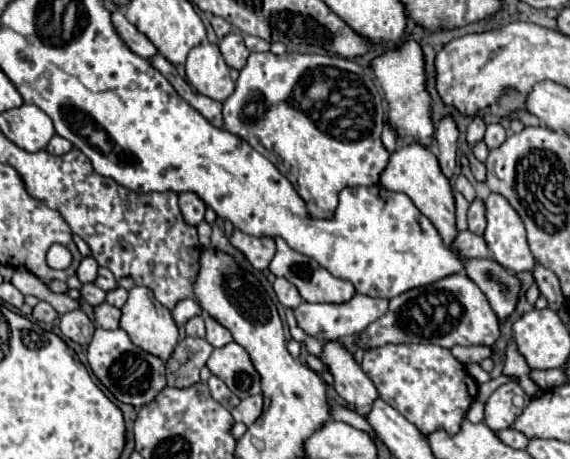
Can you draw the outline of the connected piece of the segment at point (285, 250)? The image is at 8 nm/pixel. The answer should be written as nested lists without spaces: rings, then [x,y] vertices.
[[[275,239],[275,243],[277,243],[277,253],[269,265],[269,271],[275,277],[285,277],[289,283],[293,283],[297,287],[299,295],[303,297],[303,301],[307,301],[307,303],[347,303],[357,293],[349,281],[337,279],[329,271],[325,271],[325,267],[321,267],[315,259],[309,259],[297,251],[293,251],[283,239]]]

